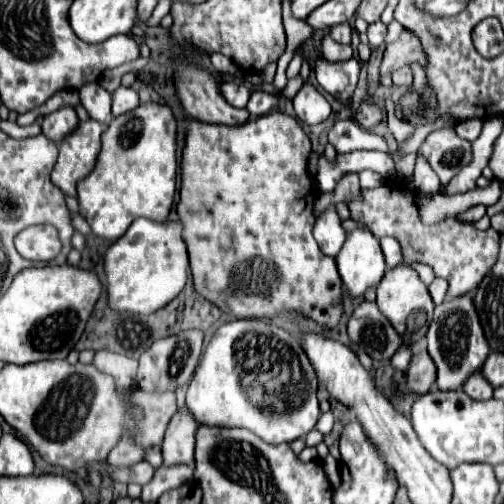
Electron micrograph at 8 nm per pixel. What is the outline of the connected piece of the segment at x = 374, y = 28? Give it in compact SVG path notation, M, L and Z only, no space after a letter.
M375 22L375 24L371 24L369 28L367 28L367 40L369 40L369 46L371 48L377 48L377 46L381 46L383 44L383 38L385 38L385 24L381 24L381 22Z

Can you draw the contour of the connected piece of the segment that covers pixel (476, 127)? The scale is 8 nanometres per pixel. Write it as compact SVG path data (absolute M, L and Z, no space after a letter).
M467 120L463 124L457 124L455 126L455 132L457 132L459 138L469 140L469 142L475 142L479 138L479 134L481 134L481 126L483 126L481 120Z

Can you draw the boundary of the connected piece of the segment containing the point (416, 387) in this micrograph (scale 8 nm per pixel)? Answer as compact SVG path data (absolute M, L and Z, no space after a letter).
M425 348L413 354L407 368L407 388L415 394L425 394L435 382L435 364Z

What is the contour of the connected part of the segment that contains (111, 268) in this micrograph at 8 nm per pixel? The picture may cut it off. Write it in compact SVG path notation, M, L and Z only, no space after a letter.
M139 218L105 252L103 270L107 276L107 306L115 312L153 314L183 290L187 268L189 258L181 238L181 222L157 224L153 220Z

